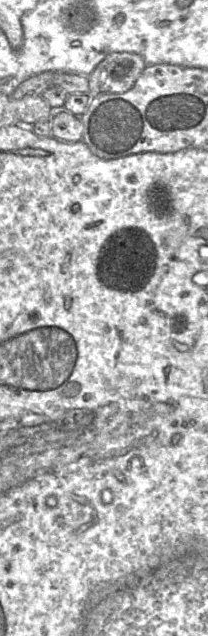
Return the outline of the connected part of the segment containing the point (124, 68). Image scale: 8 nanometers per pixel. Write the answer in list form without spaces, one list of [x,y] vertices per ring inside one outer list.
[[[111,53],[88,75],[88,94],[92,98],[103,93],[124,93],[133,87],[146,66],[139,54]]]

